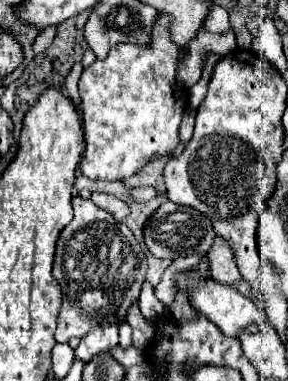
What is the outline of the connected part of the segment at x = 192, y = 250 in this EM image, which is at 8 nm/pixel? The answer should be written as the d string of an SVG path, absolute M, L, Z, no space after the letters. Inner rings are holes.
M164 202L144 224L144 244L148 246L148 250L156 256L156 258L166 258L166 260L176 260L176 258L186 258L192 254L200 254L204 256L212 242L214 242L214 230L212 230L212 222L200 214L194 208L186 208L186 206L178 206L174 202Z

